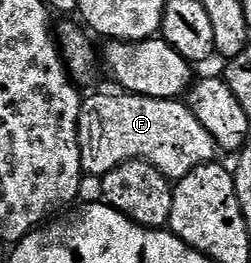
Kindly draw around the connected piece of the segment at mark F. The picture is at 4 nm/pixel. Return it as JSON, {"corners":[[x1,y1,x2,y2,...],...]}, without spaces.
{"corners":[[116,93,93,95,81,104,79,115,79,153,85,175,104,176,132,159,144,159,169,180,187,177,196,167,218,158,216,141,199,123,199,117,181,99,152,99,142,95]]}

